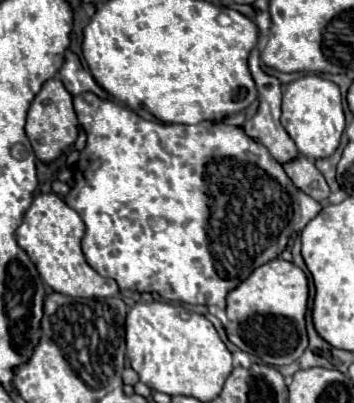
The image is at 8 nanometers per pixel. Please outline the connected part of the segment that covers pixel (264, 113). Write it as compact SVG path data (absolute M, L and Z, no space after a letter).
M254 47L252 53L250 53L250 59L248 59L248 67L250 67L250 73L256 81L256 87L258 87L258 99L260 99L260 107L258 107L258 113L246 121L242 125L242 129L246 131L246 135L250 135L250 139L254 139L256 143L262 143L270 155L278 161L278 163L286 163L290 159L294 159L298 155L298 149L296 149L296 143L290 139L290 135L286 133L286 129L280 125L280 103L282 103L282 83L272 77L272 75L266 75L262 71L262 65L260 65L260 51Z

